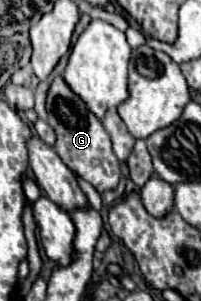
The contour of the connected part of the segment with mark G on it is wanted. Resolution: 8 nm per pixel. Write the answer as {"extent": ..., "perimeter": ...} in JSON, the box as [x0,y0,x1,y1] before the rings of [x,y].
{"extent":[46,78,120,194],"perimeter":[[[54,78],[50,92],[48,92],[48,100],[46,100],[46,110],[48,110],[48,124],[56,132],[54,150],[62,158],[62,162],[76,176],[90,182],[98,190],[98,194],[102,194],[106,190],[114,190],[120,182],[120,162],[114,158],[114,152],[110,146],[110,136],[106,134],[102,122],[66,86],[64,78]]]}

